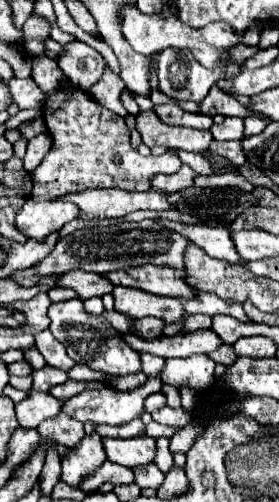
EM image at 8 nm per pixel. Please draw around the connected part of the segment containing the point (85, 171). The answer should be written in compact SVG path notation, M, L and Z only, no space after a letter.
M34 56L32 78L46 94L44 120L52 136L52 148L42 164L32 172L32 198L50 200L54 196L80 192L88 188L122 188L122 190L150 190L150 176L174 174L182 166L176 154L162 154L158 158L144 158L130 146L130 130L122 116L110 112L84 90L76 90L58 68L54 58Z

